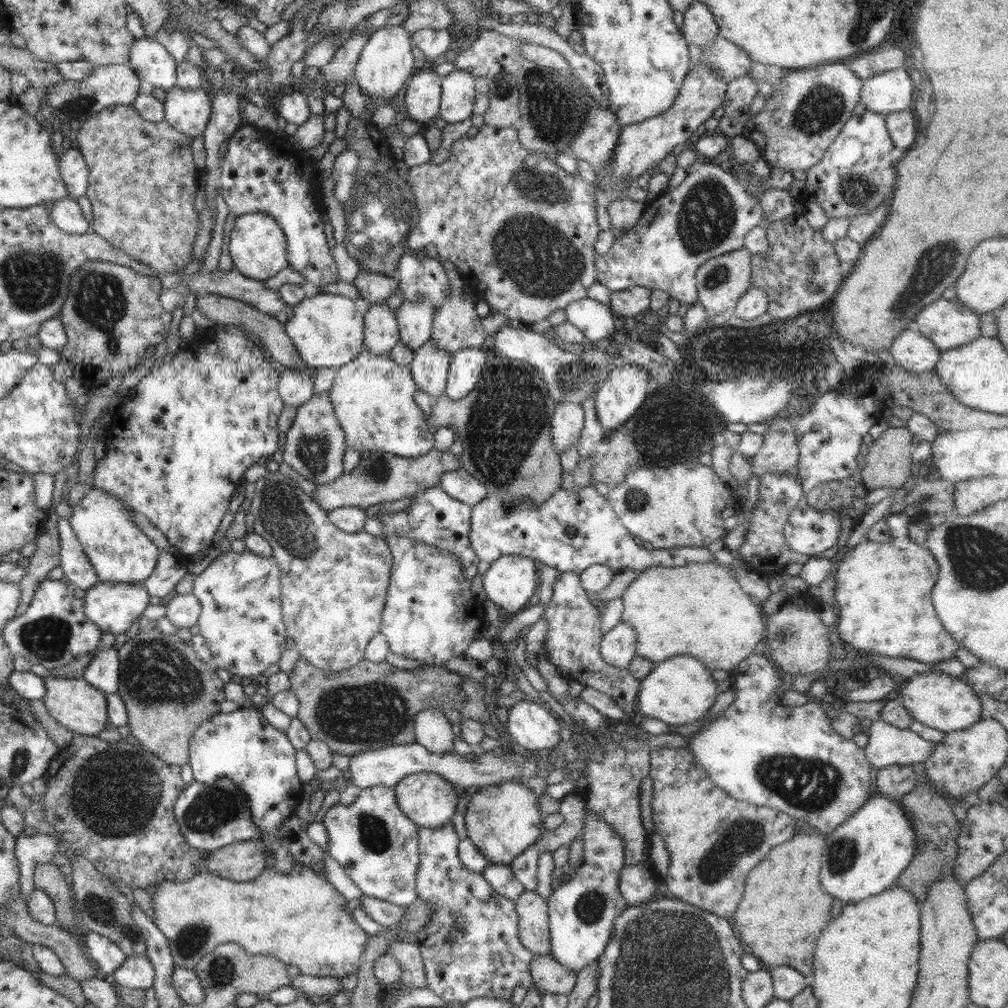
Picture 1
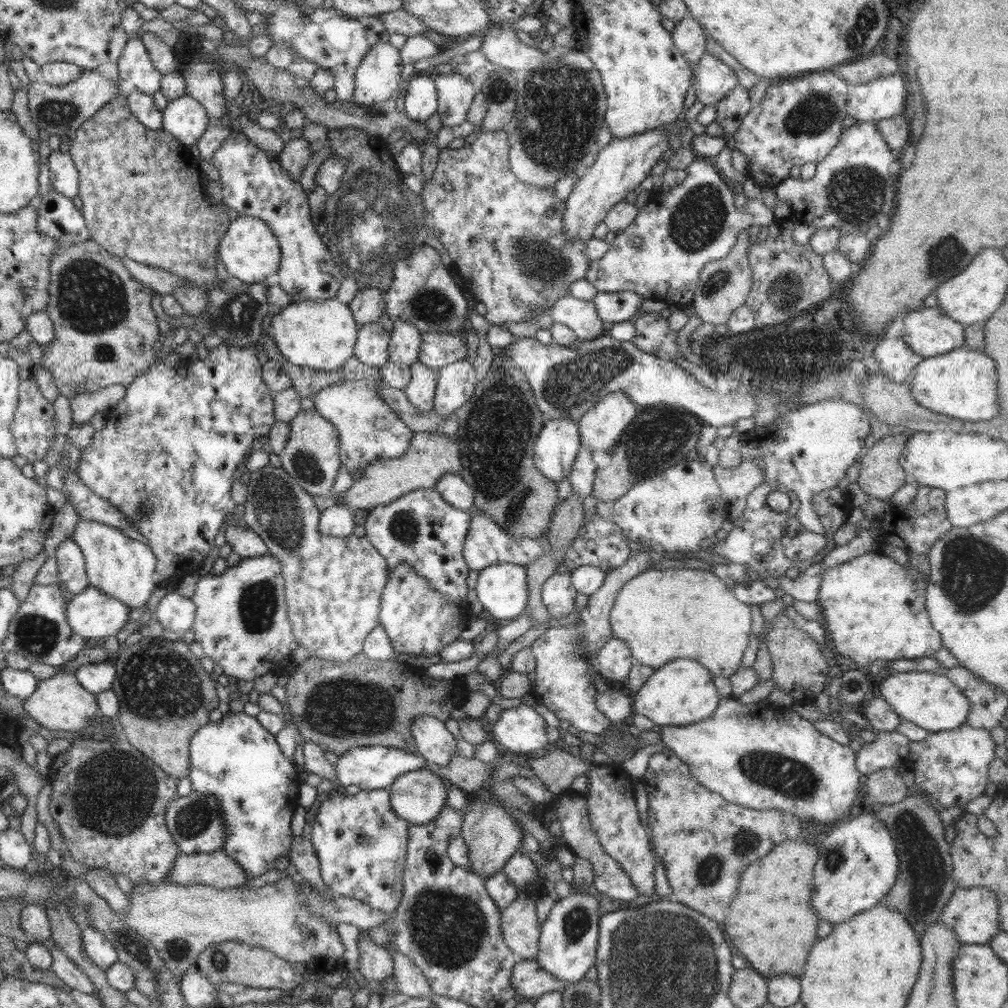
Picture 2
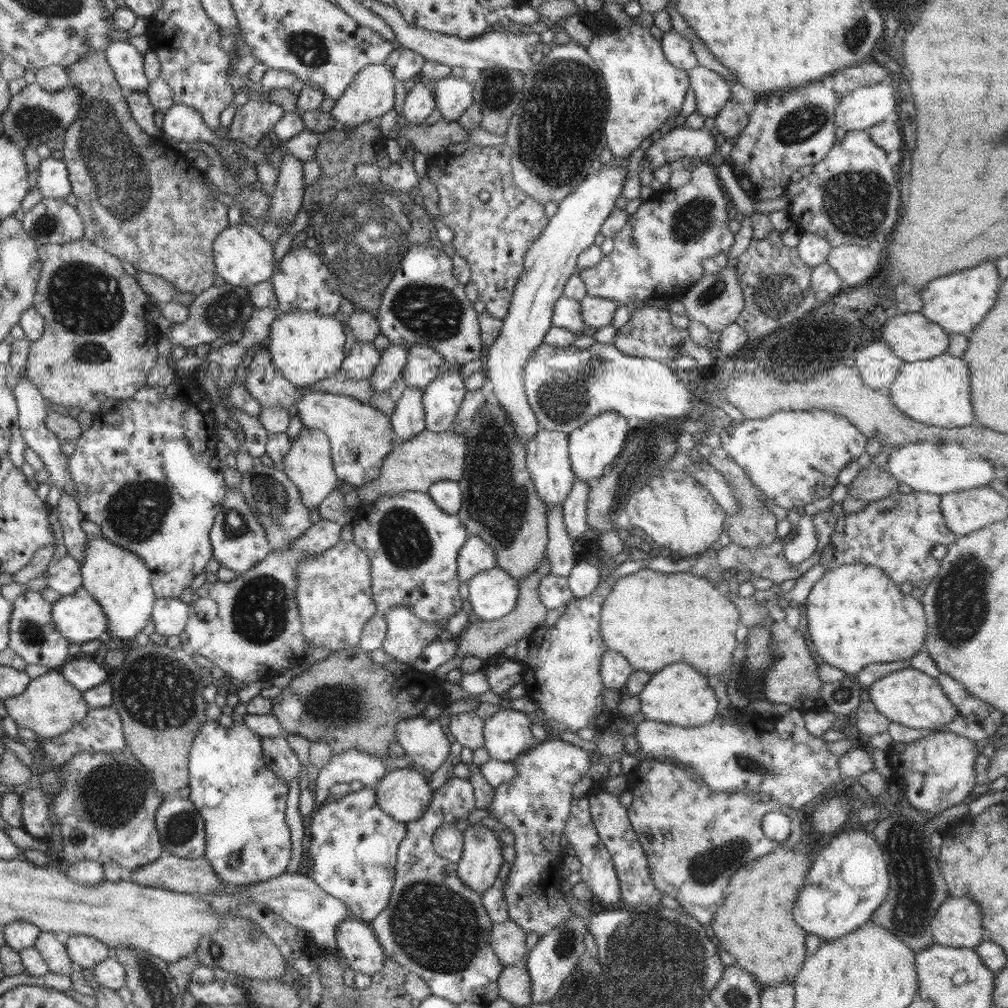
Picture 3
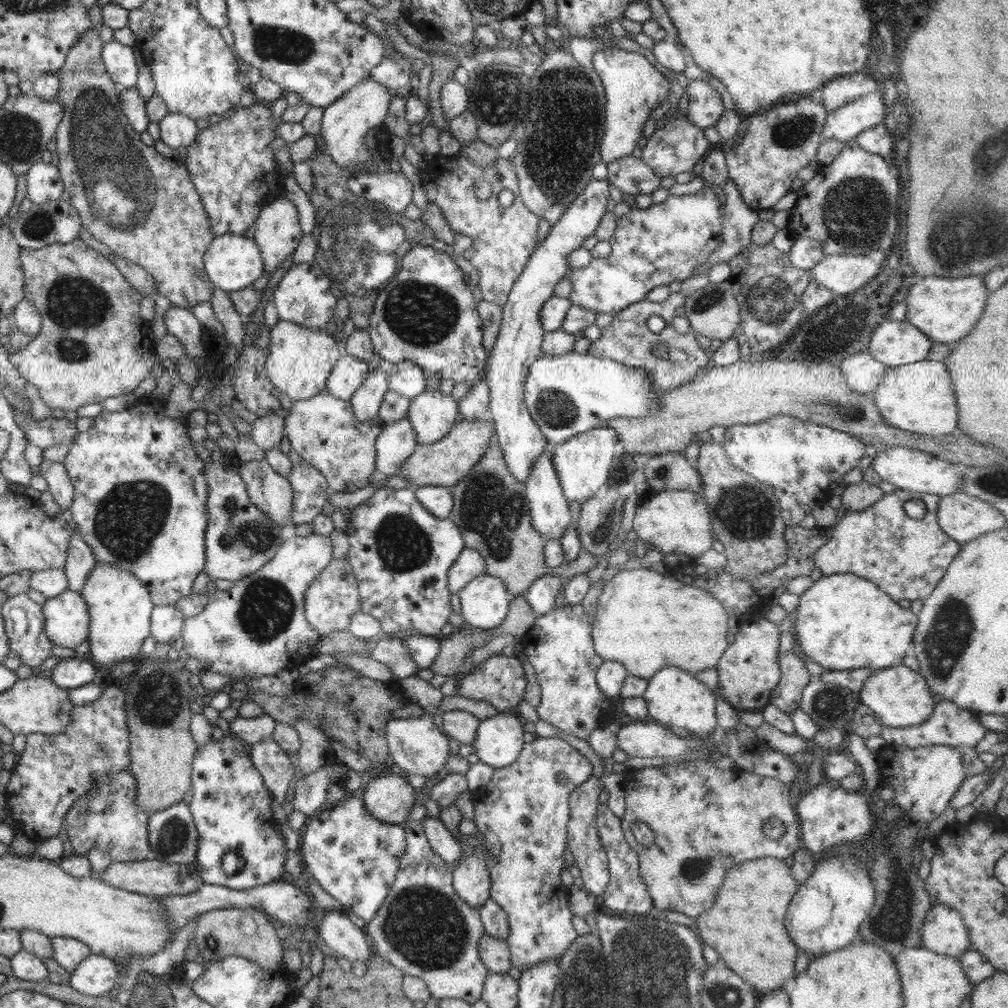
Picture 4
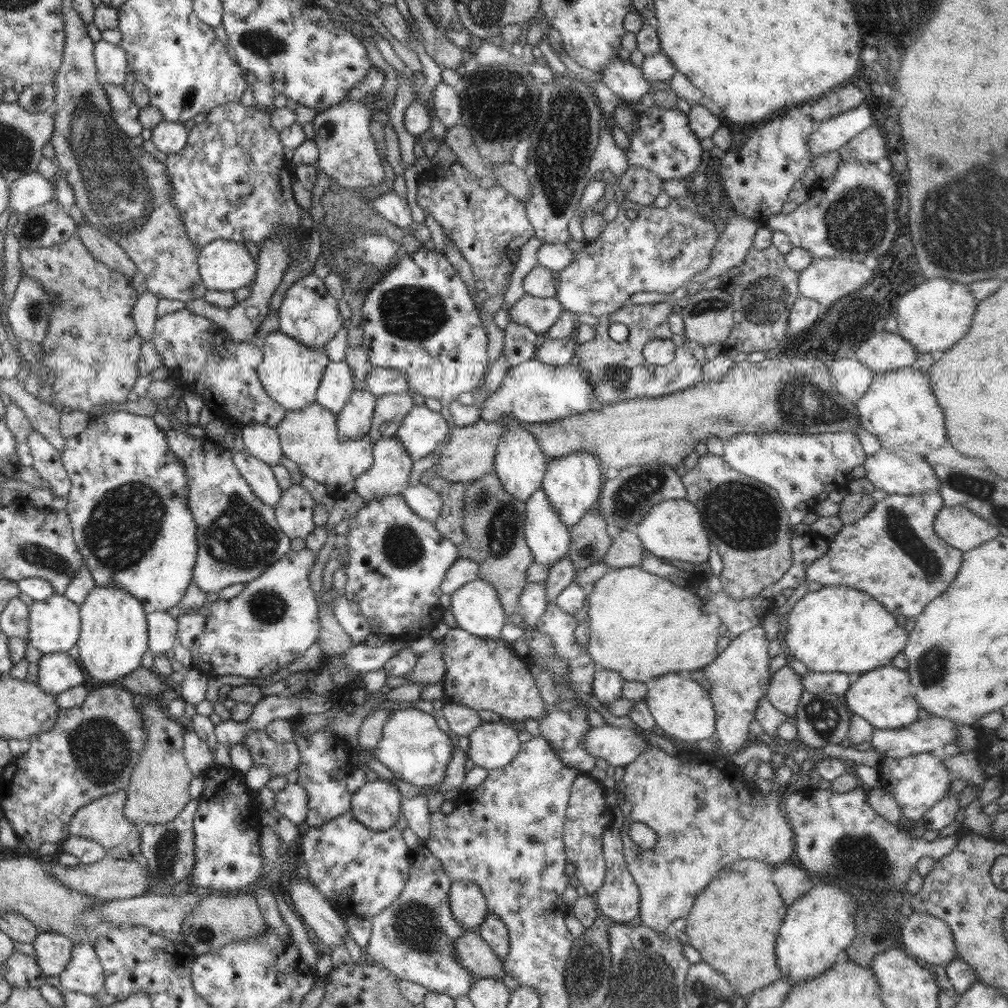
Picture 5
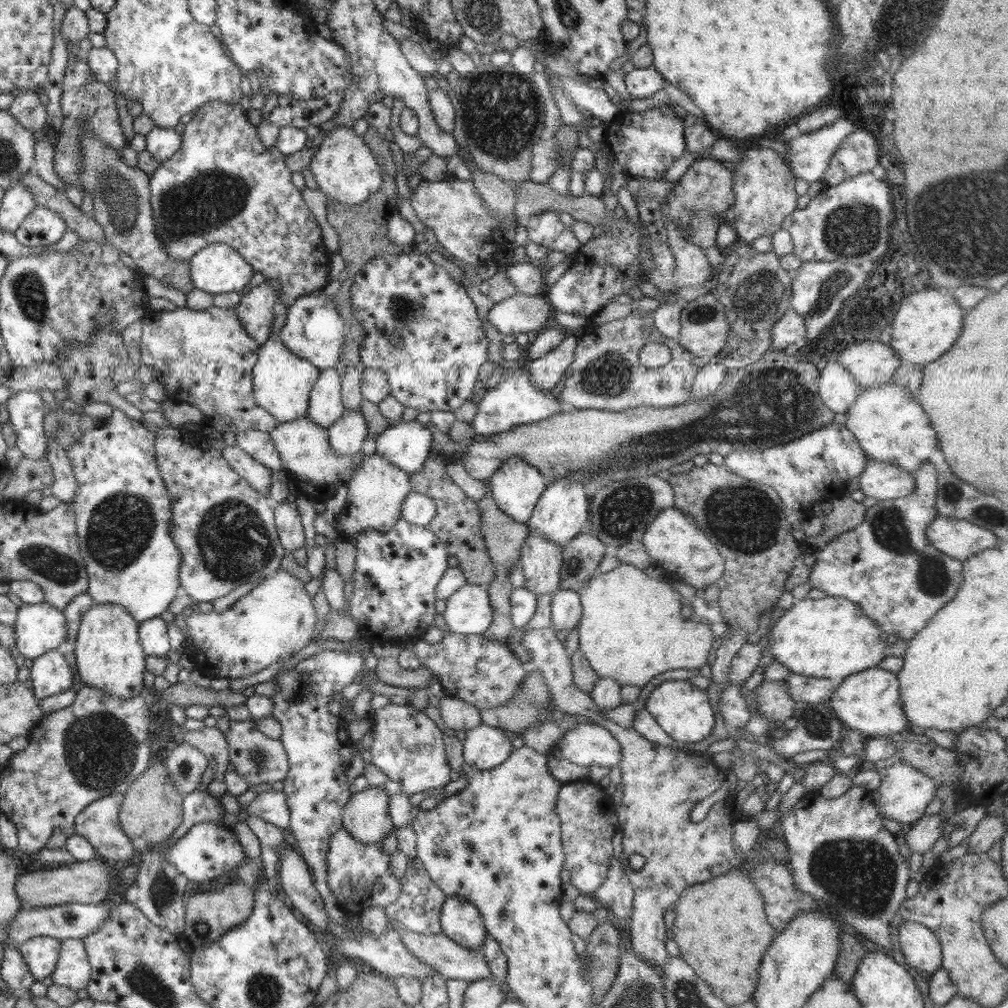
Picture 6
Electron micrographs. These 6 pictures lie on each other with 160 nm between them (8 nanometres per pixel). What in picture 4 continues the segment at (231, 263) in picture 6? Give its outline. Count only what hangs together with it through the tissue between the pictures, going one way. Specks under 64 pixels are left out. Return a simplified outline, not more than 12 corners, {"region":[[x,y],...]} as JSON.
{"region":[[212,239],[203,256],[216,288],[250,287],[263,276],[255,239]]}

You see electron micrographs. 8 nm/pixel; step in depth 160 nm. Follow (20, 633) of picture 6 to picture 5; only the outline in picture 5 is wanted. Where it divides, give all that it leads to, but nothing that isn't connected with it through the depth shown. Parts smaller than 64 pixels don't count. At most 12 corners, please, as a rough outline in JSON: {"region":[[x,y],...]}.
{"region":[[63,594],[29,606],[26,641],[43,655],[68,652],[79,606]]}

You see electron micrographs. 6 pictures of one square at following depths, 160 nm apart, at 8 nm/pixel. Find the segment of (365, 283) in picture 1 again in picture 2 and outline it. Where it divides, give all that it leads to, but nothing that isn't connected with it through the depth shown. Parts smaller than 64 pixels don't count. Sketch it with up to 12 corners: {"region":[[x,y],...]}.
{"region":[[365,286],[349,304],[360,326],[379,321],[385,293]]}

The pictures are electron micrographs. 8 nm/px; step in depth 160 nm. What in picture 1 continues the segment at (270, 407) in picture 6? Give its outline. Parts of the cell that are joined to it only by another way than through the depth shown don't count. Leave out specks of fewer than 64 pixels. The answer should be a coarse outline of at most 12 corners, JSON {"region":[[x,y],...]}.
{"region":[[319,292],[284,324],[300,359],[337,368],[364,349],[363,308]]}

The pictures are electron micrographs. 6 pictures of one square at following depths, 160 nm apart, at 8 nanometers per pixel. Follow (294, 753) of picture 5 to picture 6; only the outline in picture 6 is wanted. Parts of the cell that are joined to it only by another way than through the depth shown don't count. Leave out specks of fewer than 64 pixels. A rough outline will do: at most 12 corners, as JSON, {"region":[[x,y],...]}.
{"region":[[230,719],[229,762],[249,786],[286,778],[280,739]]}

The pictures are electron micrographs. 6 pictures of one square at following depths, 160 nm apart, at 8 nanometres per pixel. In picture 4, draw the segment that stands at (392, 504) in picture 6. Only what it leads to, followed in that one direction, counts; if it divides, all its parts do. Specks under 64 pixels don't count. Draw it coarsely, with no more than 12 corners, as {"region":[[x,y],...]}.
{"region":[[408,416],[383,426],[376,439],[379,488],[398,475],[414,453],[416,431]]}

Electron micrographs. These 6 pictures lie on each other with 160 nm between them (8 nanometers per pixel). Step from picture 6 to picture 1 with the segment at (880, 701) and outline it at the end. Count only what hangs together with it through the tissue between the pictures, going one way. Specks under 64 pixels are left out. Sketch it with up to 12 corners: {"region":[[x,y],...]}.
{"region":[[956,676],[901,679],[894,696],[914,721],[944,733],[982,719]]}

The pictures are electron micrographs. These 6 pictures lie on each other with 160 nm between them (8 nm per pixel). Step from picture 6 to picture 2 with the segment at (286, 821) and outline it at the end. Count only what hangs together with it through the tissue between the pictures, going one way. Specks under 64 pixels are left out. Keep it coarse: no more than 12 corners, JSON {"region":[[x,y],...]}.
{"region":[[386,746],[352,747],[339,755],[343,787],[388,789],[425,758]]}

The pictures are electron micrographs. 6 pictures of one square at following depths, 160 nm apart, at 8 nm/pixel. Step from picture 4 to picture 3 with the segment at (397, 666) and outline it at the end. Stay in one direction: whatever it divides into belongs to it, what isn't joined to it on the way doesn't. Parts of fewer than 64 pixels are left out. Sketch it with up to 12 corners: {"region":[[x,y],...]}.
{"region":[[409,606],[384,614],[381,648],[413,666],[446,631],[448,618],[427,622]]}

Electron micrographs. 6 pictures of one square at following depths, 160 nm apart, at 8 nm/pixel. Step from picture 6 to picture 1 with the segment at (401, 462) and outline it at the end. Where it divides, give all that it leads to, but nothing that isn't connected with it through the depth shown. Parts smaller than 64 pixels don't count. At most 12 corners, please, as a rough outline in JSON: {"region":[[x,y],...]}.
{"region":[[486,347],[462,348],[449,364],[446,397],[458,401],[480,381]]}

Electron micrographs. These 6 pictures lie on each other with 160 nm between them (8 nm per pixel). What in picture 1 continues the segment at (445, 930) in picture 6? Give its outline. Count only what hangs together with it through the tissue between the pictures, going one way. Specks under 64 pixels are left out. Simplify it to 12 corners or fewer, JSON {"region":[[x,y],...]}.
{"region":[[513,780],[480,787],[466,836],[510,865],[543,834],[538,797]]}

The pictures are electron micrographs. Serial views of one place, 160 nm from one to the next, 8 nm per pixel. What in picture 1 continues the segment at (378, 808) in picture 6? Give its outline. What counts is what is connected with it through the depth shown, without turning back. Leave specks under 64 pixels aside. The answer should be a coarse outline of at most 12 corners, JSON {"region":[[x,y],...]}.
{"region":[[433,772],[407,774],[393,789],[420,827],[451,823],[461,795]]}

